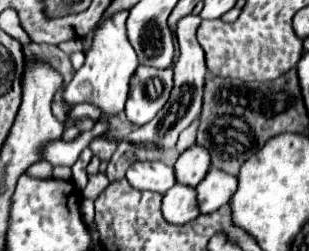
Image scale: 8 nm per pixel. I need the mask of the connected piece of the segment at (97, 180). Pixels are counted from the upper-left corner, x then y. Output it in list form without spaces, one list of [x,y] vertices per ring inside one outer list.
[[[98,172],[98,174],[92,174],[92,176],[88,178],[88,186],[82,190],[82,196],[94,200],[108,184],[110,184],[110,180],[108,180],[104,174],[100,174],[100,172]]]

